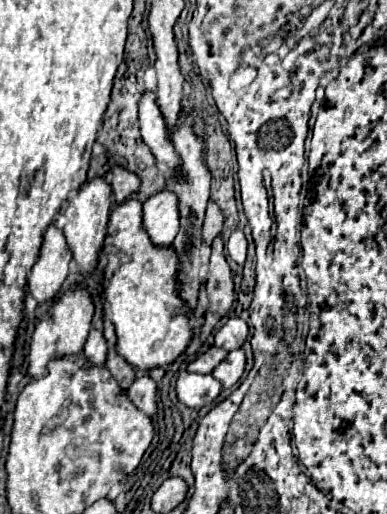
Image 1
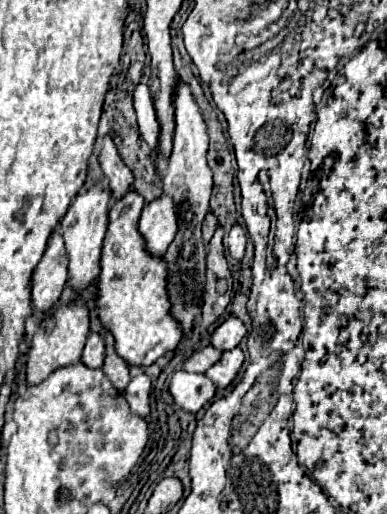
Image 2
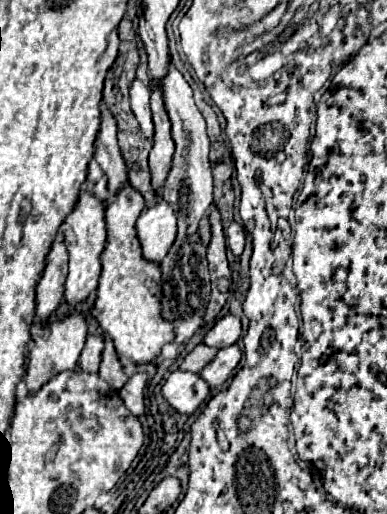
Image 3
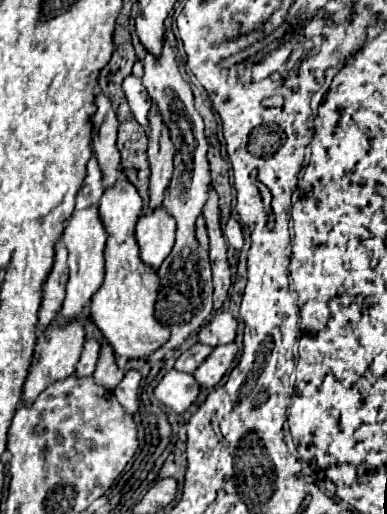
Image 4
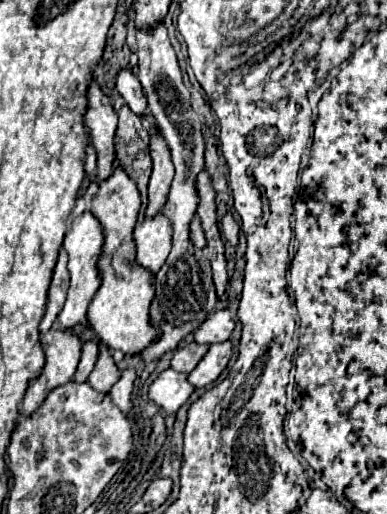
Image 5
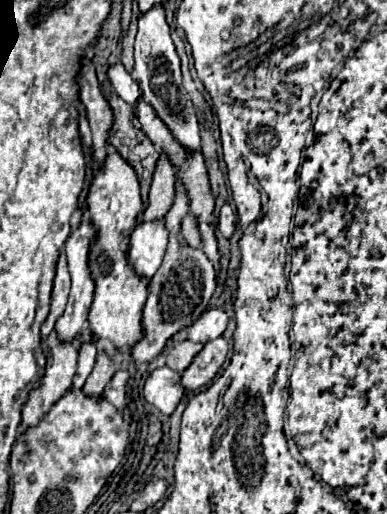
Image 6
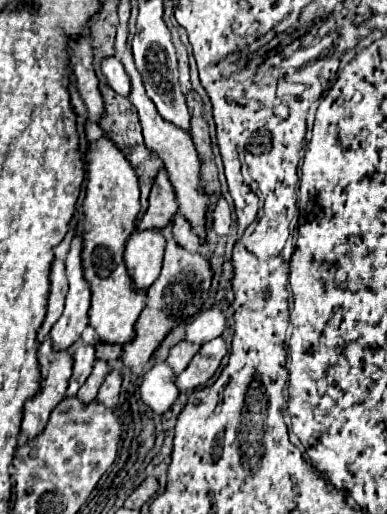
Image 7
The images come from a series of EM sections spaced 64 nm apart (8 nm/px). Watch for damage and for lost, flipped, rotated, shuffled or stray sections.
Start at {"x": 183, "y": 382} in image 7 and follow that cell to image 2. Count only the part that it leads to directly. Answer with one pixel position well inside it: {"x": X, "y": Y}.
{"x": 225, "y": 372}

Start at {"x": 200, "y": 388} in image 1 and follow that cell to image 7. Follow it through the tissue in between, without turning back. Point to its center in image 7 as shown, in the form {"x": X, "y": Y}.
{"x": 159, "y": 392}

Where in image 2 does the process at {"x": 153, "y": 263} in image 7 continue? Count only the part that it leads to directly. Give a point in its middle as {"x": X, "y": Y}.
{"x": 158, "y": 225}

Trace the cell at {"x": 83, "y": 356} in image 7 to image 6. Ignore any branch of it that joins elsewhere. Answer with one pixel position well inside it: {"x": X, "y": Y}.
{"x": 88, "y": 352}

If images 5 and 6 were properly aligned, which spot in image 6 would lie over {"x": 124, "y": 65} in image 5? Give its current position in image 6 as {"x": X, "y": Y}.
{"x": 125, "y": 65}

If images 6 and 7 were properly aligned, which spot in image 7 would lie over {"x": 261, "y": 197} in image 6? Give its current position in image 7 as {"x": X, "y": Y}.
{"x": 261, "y": 199}

